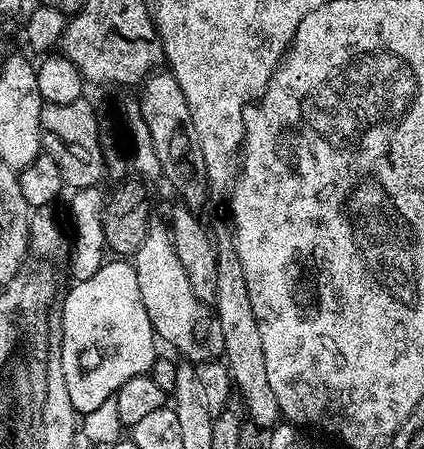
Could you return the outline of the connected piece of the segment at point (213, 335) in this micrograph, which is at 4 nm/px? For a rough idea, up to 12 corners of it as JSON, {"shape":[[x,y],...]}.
{"shape":[[166,221],[132,255],[156,337],[200,364],[224,353]]}

